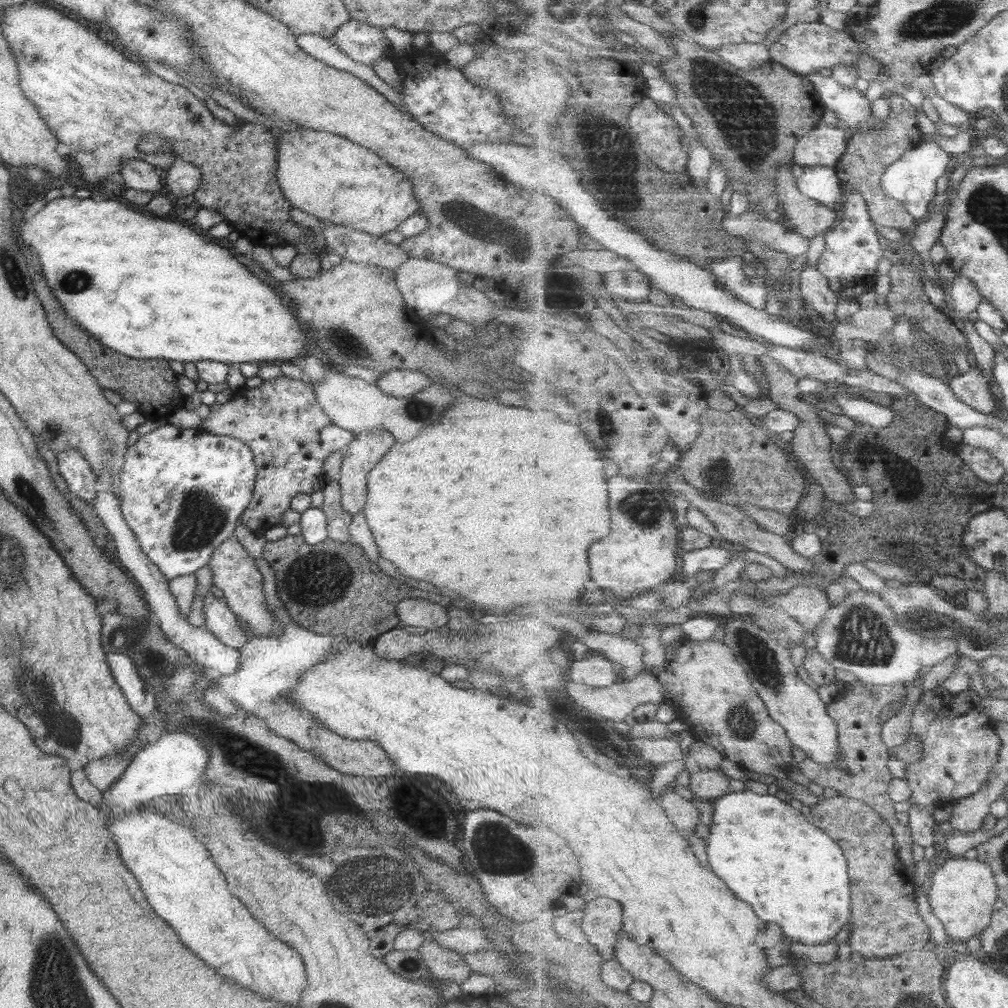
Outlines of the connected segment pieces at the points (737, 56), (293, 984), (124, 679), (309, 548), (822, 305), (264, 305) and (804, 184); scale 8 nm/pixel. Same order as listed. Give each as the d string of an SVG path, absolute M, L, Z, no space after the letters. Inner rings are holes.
M729 43L719 48L717 52L719 52L721 58L741 70L764 68L765 64L772 60L772 55L769 54L768 50L768 43Z
M144 808L130 811L126 818L109 816L109 834L117 844L125 868L137 878L149 906L161 920L165 920L173 928L185 948L199 956L209 968L217 970L217 974L237 982L241 988L271 998L271 1001L282 1006L299 1007L299 999L307 982L301 957L285 943L273 938L269 931L265 931L265 927L261 927L261 924L249 915L243 904L229 894L221 872L209 858L209 852L201 842L195 840L193 834L189 834L189 830L152 809Z
M107 653L105 660L113 680L119 686L129 705L141 704L145 695L144 686L136 675L133 661L128 656L118 653Z
M300 533L286 534L276 541L266 541L261 557L274 572L277 598L283 602L289 618L309 618L309 626L306 627L315 634L351 634L360 640L366 638L370 641L400 626L396 604L401 600L403 592L403 598L411 595L409 588L403 590L403 580L385 576L375 562L367 560L363 551L349 541L339 542L327 537L317 544L309 545L303 541ZM293 574L297 576L291 578ZM339 594L343 594L343 598L339 598Z
M807 266L800 274L799 289L804 303L825 317L837 312L839 297L831 290L828 278L816 267Z
M51 194L49 197L55 198L51 202L47 202L37 214L21 220L19 228L17 228L17 239L21 240L27 248L26 252L33 252L37 256L37 262L41 264L41 274L49 286L49 290L53 290L53 298L59 303L59 306L65 310L65 314L72 318L85 332L91 334L99 344L117 350L119 354L131 358L147 358L147 359L163 359L177 360L177 362L194 362L197 361L215 361L226 365L255 361L258 364L277 364L280 362L297 363L301 350L310 349L308 344L309 336L306 329L303 329L301 316L294 316L289 308L288 303L281 297L275 285L270 286L263 283L258 277L251 274L241 263L231 257L227 250L219 247L214 243L209 243L204 238L201 231L193 231L184 225L165 221L161 218L153 220L147 216L141 216L137 212L131 212L119 202L113 200L103 200L103 202L93 202L89 198L85 200L77 200L77 198L61 198Z
M805 166L803 174L795 180L798 190L805 196L839 212L845 206L843 186L836 167Z

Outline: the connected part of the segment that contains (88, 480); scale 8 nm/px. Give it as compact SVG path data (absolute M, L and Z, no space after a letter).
M66 449L56 454L56 463L68 493L92 505L96 495L96 476L85 459L77 451Z

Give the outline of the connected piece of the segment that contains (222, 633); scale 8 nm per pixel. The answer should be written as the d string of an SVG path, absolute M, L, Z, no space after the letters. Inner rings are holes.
M208 590L202 596L205 620L202 625L212 632L225 646L239 651L245 646L252 635L243 626L234 613L228 610L224 599L213 597Z

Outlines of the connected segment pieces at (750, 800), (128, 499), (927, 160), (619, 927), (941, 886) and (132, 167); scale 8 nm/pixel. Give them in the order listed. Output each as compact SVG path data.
M748 789L732 791L711 802L711 820L709 828L713 838L707 838L709 846L705 848L711 866L741 900L755 908L761 920L779 924L782 932L799 944L832 943L843 926L847 926L845 922L850 923L851 882L845 852L791 804L768 793L757 794Z
M166 423L149 433L141 436L135 444L128 446L124 456L124 463L120 474L120 512L127 526L132 530L140 549L147 555L147 558L161 571L161 574L171 580L176 576L194 573L198 568L208 564L211 553L216 546L219 546L226 538L233 535L235 522L239 520L245 511L245 506L252 495L252 488L255 480L256 468L249 448L235 438L213 435L202 431L200 428L180 428L177 425Z
M925 141L920 143L917 148L905 153L899 160L891 163L891 166L887 167L887 170L882 174L881 188L884 193L887 193L891 198L896 198L899 202L905 205L905 208L915 217L925 218L929 214L929 206L931 206L931 200L937 200L937 180L941 176L946 176L949 167L952 167L952 156L948 152L945 152L943 148L939 146L937 141Z
M605 896L588 901L580 928L605 960L616 959L616 944L624 931L624 906Z
M950 857L938 861L936 871L932 875L932 886L929 891L930 906L936 918L945 926L953 942L966 942L975 935L980 935L991 926L995 904L999 896L996 876L993 868L987 863L967 860L963 857Z
M126 160L118 172L126 189L162 194L164 187L159 184L158 169L154 166L140 160Z

